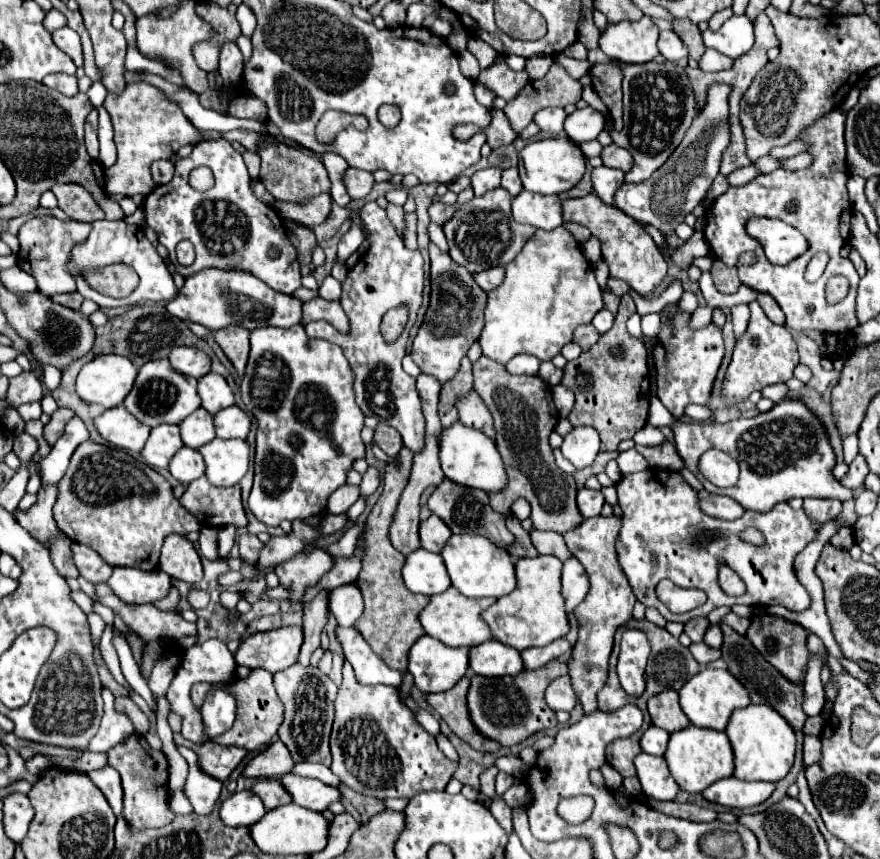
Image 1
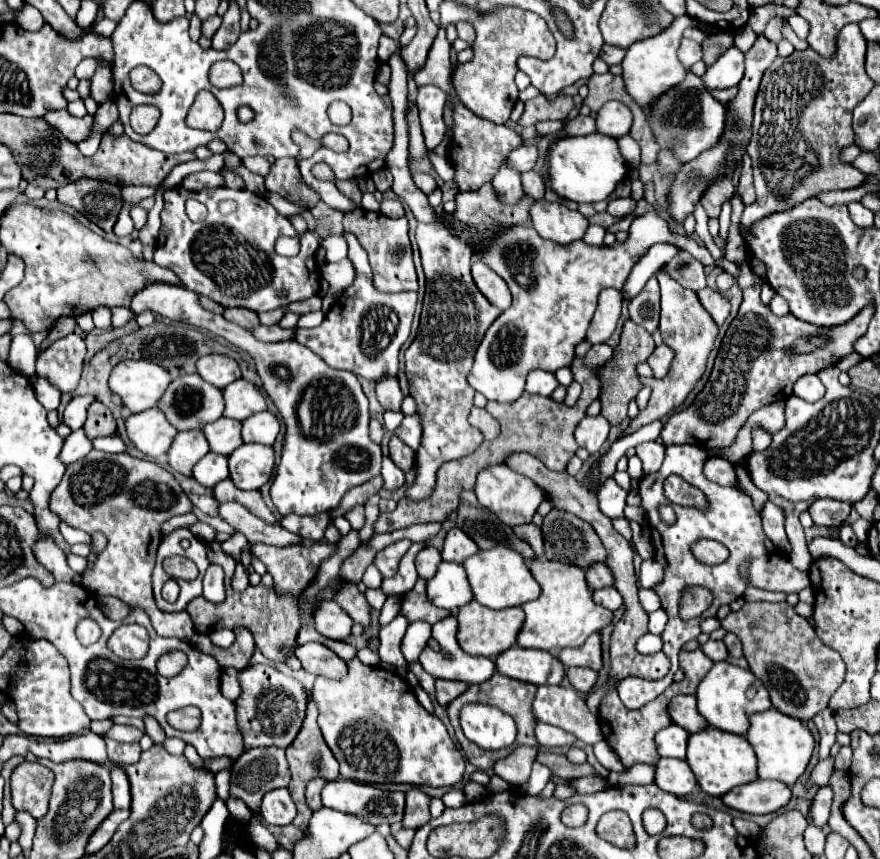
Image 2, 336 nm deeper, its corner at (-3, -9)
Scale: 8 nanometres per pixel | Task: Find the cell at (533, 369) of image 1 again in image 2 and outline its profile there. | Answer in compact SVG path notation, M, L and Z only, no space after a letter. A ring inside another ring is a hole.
M533 370L527 376L525 390L531 392L531 394L539 394L539 396L551 396L557 386L559 386L559 382L557 382L555 374L543 372L543 370Z

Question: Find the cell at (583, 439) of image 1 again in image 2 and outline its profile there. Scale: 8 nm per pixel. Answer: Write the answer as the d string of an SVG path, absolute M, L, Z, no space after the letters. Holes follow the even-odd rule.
M585 416L577 428L575 428L575 440L581 448L585 448L589 454L597 454L607 440L609 434L609 422L599 416Z

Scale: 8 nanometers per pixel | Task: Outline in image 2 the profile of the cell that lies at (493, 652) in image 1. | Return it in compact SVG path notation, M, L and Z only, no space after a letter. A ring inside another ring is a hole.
M513 646L499 654L495 658L495 664L497 672L535 686L561 684L565 678L565 666L545 650Z

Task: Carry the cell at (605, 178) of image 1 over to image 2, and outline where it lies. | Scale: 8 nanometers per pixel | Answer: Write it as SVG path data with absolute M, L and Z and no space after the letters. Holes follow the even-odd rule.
M617 198L617 200L609 202L607 212L615 218L625 218L627 214L633 214L635 206L637 206L637 202L633 198Z

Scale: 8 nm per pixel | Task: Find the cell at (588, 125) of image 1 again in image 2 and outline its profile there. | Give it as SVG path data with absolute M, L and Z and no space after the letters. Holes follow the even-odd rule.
M607 102L595 116L597 120L597 132L619 138L623 134L629 132L631 124L633 124L633 116L629 112L629 108L623 102Z

